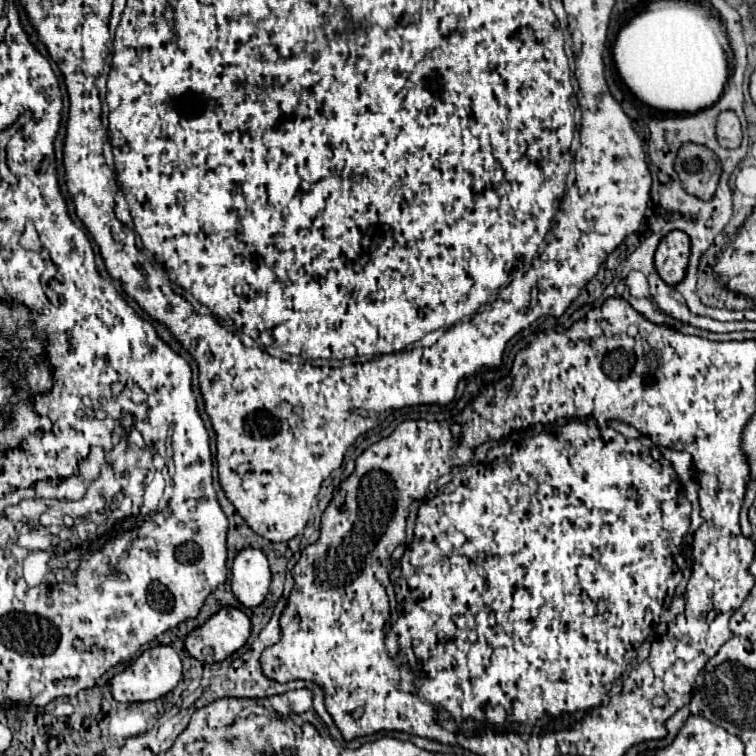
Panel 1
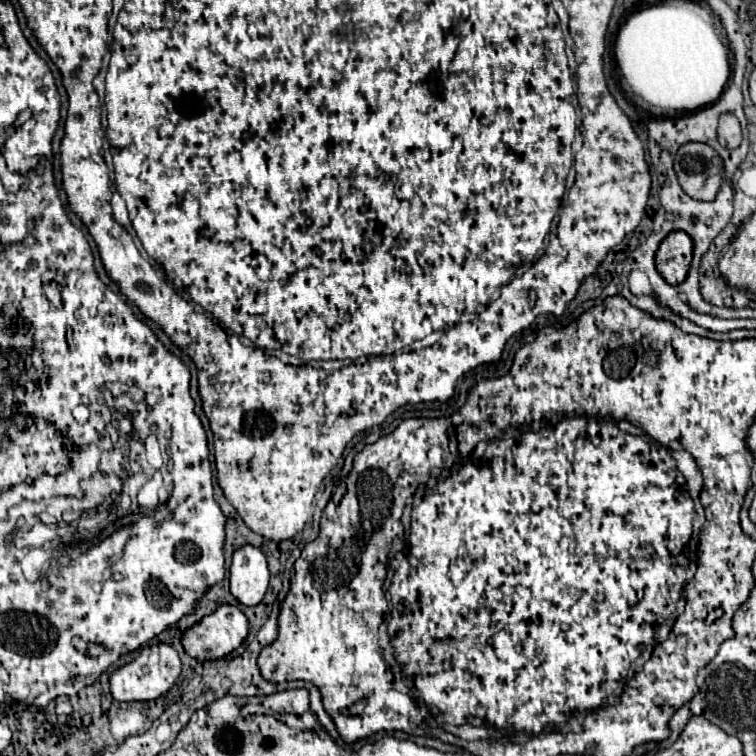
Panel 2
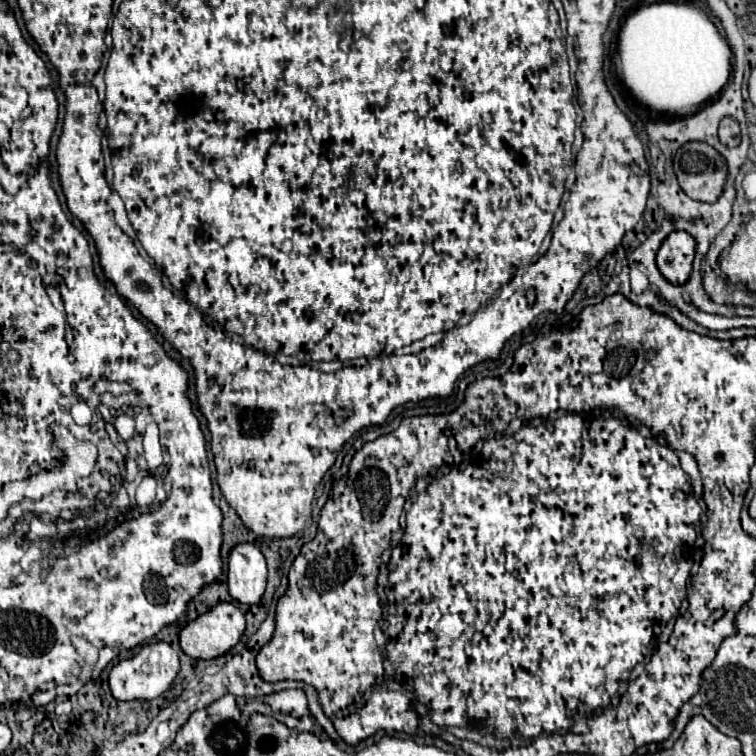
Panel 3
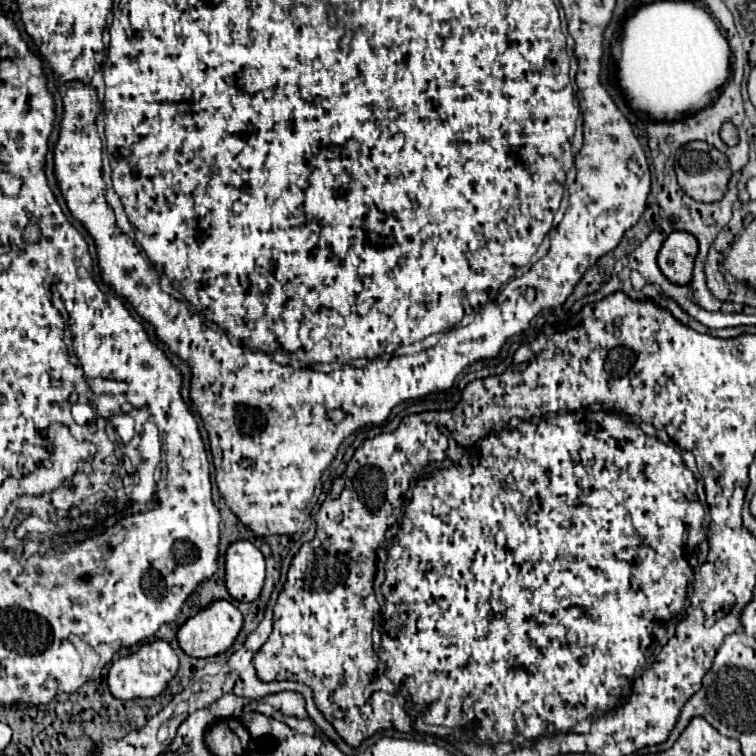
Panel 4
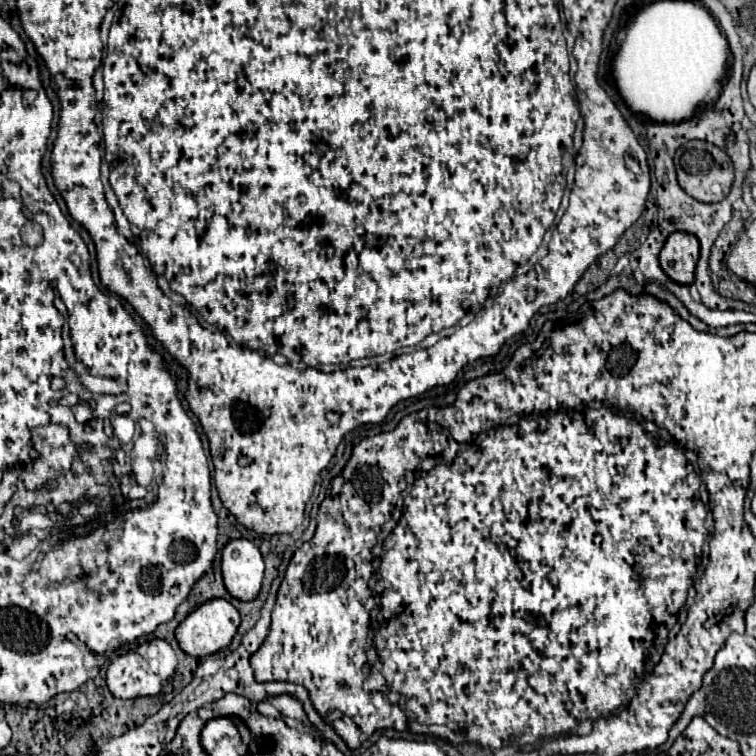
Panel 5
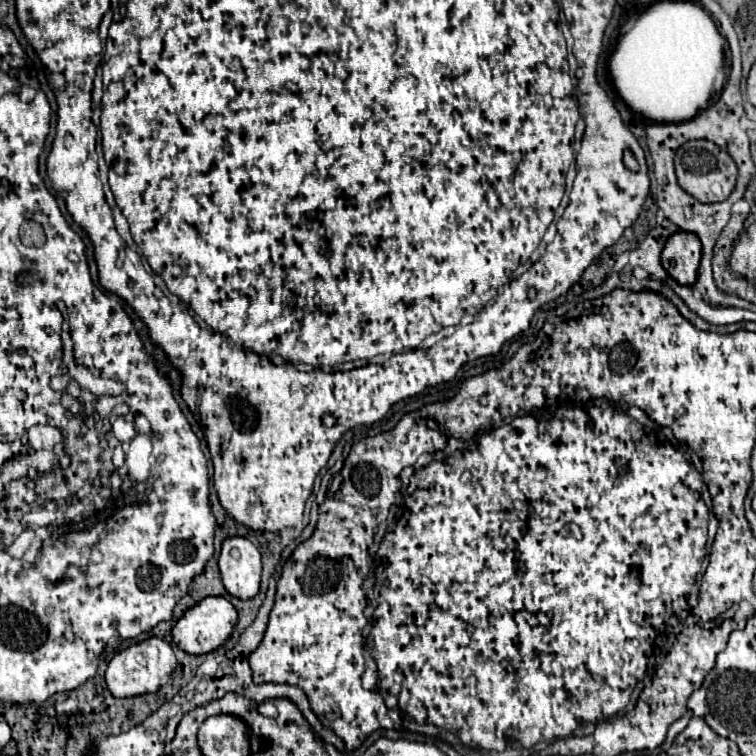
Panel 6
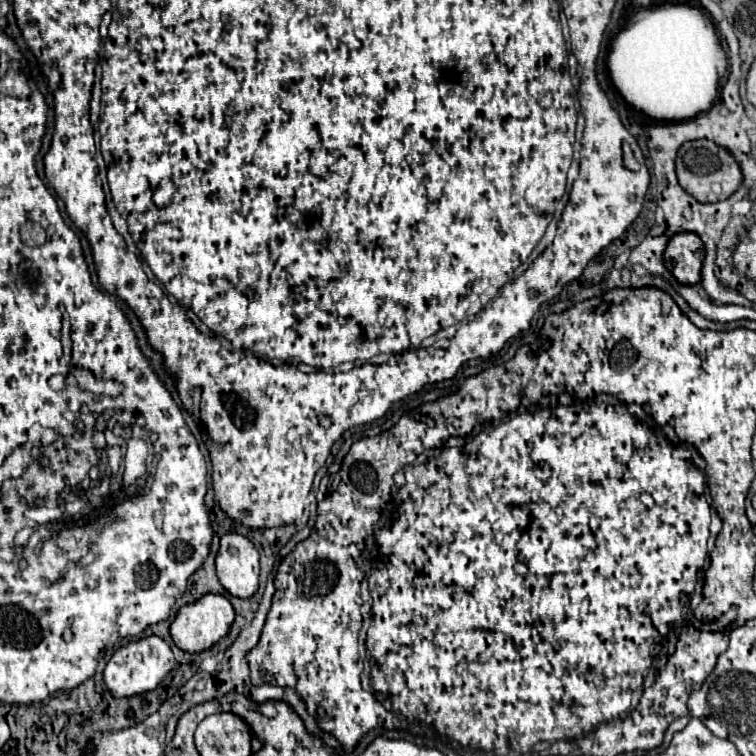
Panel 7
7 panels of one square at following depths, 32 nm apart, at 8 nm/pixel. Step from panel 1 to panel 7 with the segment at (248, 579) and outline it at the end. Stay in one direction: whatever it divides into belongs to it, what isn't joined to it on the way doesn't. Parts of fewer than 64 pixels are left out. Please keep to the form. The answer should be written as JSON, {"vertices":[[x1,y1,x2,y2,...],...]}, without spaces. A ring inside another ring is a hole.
{"vertices":[[236,532,220,538,216,554,216,574,220,584,238,598,250,598,258,590,258,552,254,544]]}

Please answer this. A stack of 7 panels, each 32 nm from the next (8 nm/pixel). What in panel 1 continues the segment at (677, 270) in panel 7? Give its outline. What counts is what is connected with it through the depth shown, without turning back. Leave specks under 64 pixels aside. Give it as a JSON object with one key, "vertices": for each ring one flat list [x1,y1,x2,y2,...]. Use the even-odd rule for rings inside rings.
{"vertices":[[674,230,660,240,654,264,656,272,666,284,676,286,678,282,684,280,688,260,690,260,690,238,686,232]]}

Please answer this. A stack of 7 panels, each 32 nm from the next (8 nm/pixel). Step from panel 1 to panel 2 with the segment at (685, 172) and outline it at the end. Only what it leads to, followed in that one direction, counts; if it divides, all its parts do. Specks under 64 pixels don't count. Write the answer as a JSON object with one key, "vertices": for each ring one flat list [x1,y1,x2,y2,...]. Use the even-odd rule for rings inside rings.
{"vertices":[[688,142,674,158,674,172,690,198,712,202,724,180,724,162,708,144]]}

